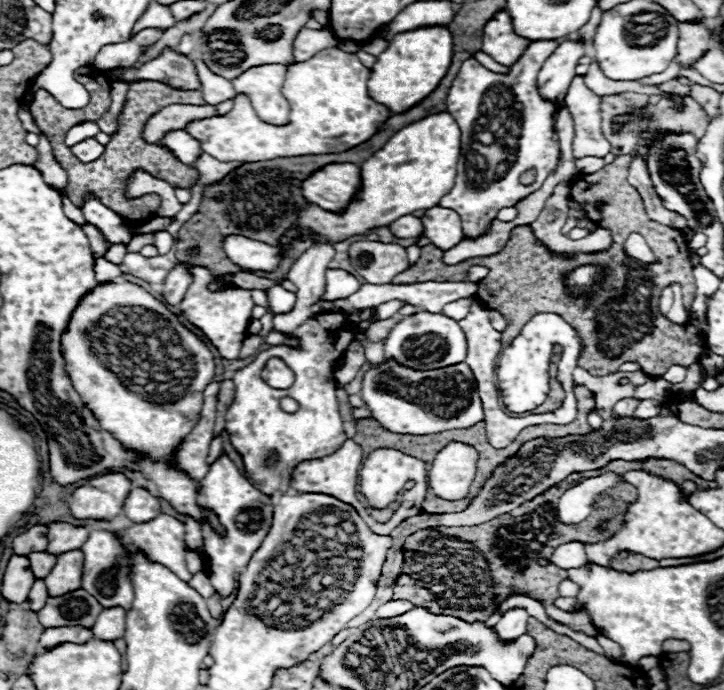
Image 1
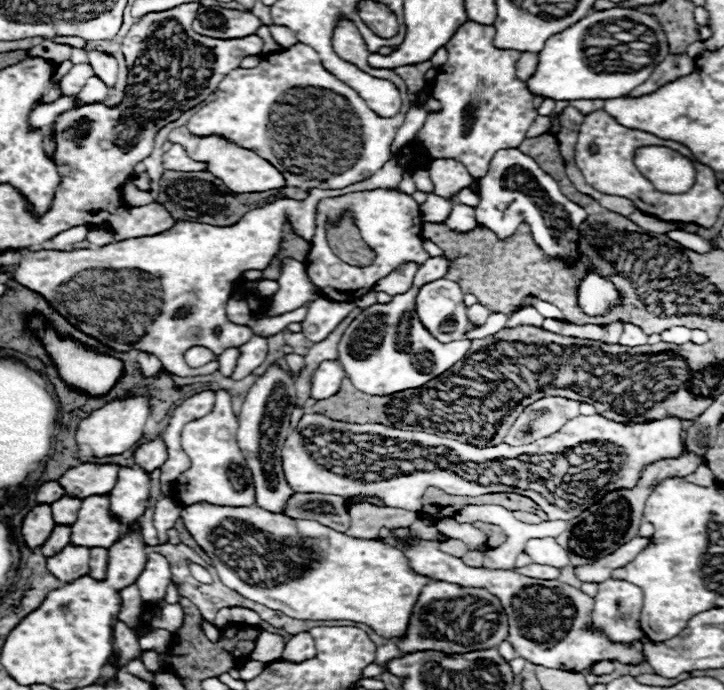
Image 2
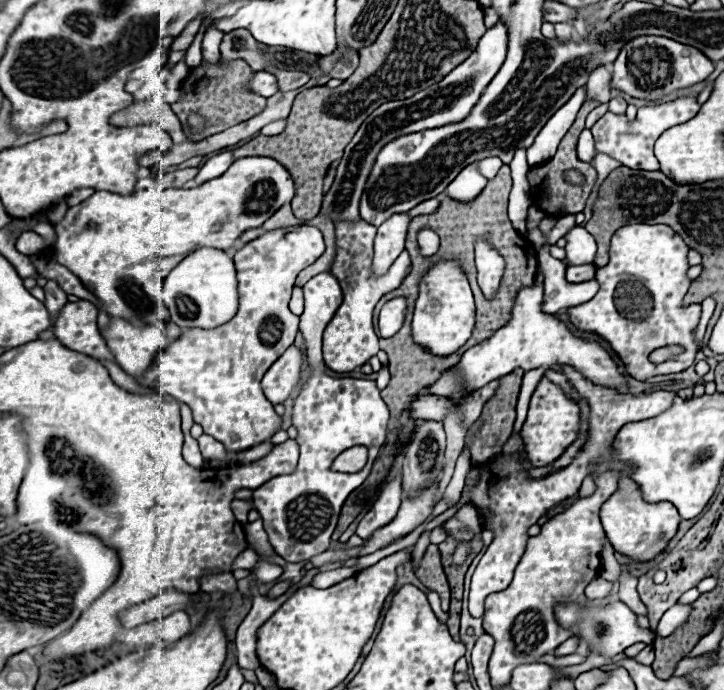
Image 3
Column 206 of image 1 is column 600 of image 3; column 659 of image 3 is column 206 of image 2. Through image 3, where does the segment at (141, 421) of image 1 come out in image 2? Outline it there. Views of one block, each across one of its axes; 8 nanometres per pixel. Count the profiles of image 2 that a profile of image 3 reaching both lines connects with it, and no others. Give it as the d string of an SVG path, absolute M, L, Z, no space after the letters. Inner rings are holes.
M198 502L198 504L182 504L182 524L186 526L186 530L192 534L192 538L196 540L196 544L208 554L210 560L218 560L218 562L212 562L220 580L232 588L234 592L240 592L244 598L250 598L262 606L268 606L272 610L280 610L292 618L306 618L306 620L352 620L352 622L362 622L362 624L368 624L372 626L372 630L380 632L380 636L388 636L388 638L398 638L406 632L406 626L408 626L408 618L412 614L412 608L422 592L422 588L430 582L426 576L420 576L416 572L412 572L412 568L408 566L408 560L406 556L402 554L402 550L394 548L394 546L388 546L388 544L382 544L378 540L356 540L356 538L350 538L342 532L336 532L328 526L322 526L314 520L292 520L284 514L274 514L274 512L268 512L260 506L214 506L214 504L204 504L204 502Z

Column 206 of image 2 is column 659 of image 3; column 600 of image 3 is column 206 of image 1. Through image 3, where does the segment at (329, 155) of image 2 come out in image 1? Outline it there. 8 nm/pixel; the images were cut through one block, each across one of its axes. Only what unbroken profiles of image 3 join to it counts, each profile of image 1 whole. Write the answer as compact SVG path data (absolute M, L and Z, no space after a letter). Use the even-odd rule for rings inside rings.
M326 48L306 62L286 66L284 98L290 104L290 124L264 124L246 94L236 94L234 106L224 116L192 120L186 132L200 142L200 148L220 162L262 162L274 158L308 156L308 154L340 154L364 140L372 138L380 124L390 116L390 108L372 100L368 94L368 78L372 70L366 68L354 54L340 48Z

